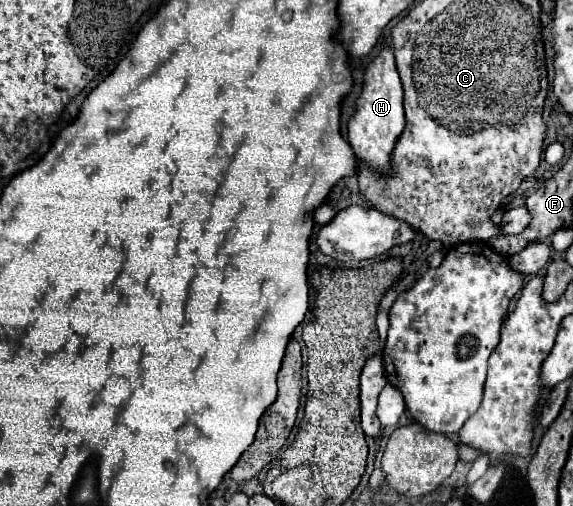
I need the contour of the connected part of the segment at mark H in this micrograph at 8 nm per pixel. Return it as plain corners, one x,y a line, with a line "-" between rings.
384,47
372,63
368,63
364,71
364,83
360,97
356,99
354,115
348,121
348,143
352,145
358,159
366,161
374,171
388,171
390,153
402,133
404,121
404,107
402,107
402,81
396,69
396,61
392,47

